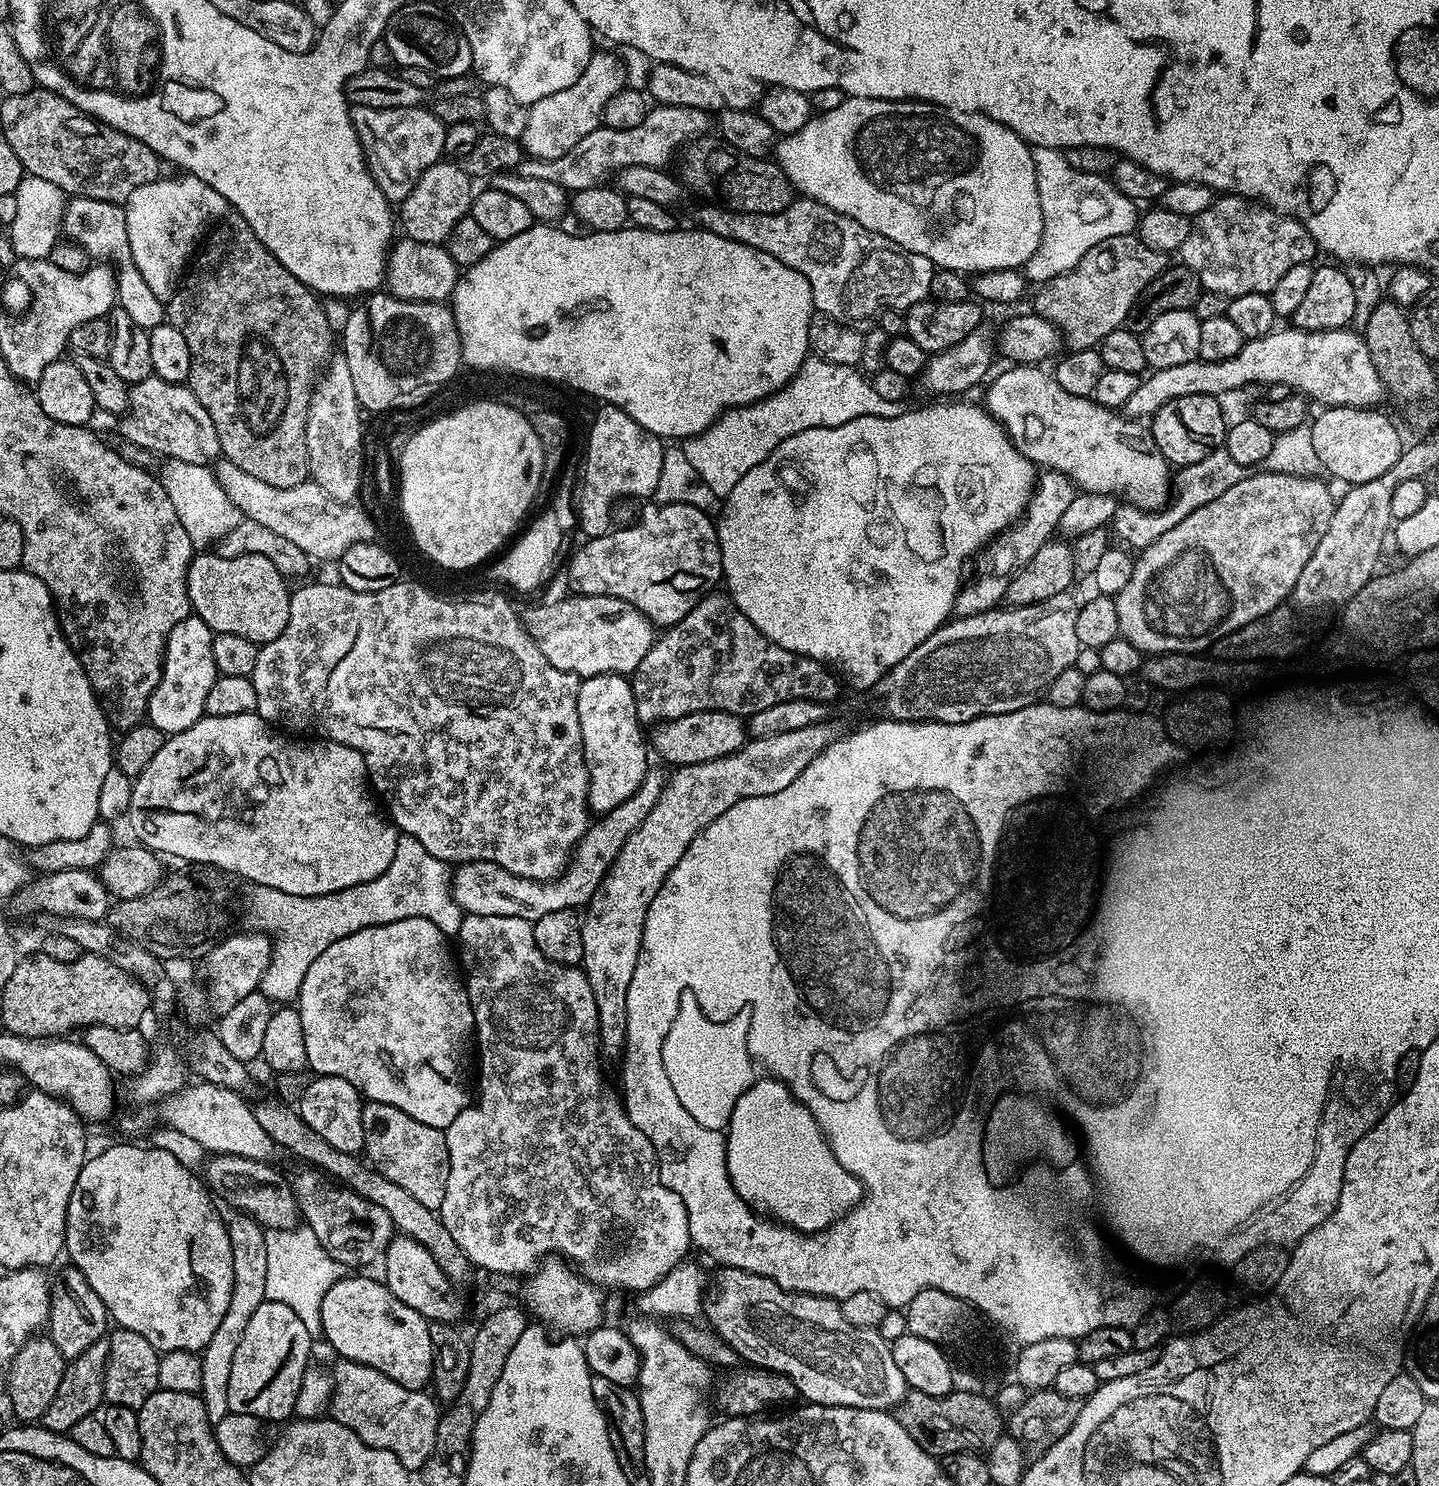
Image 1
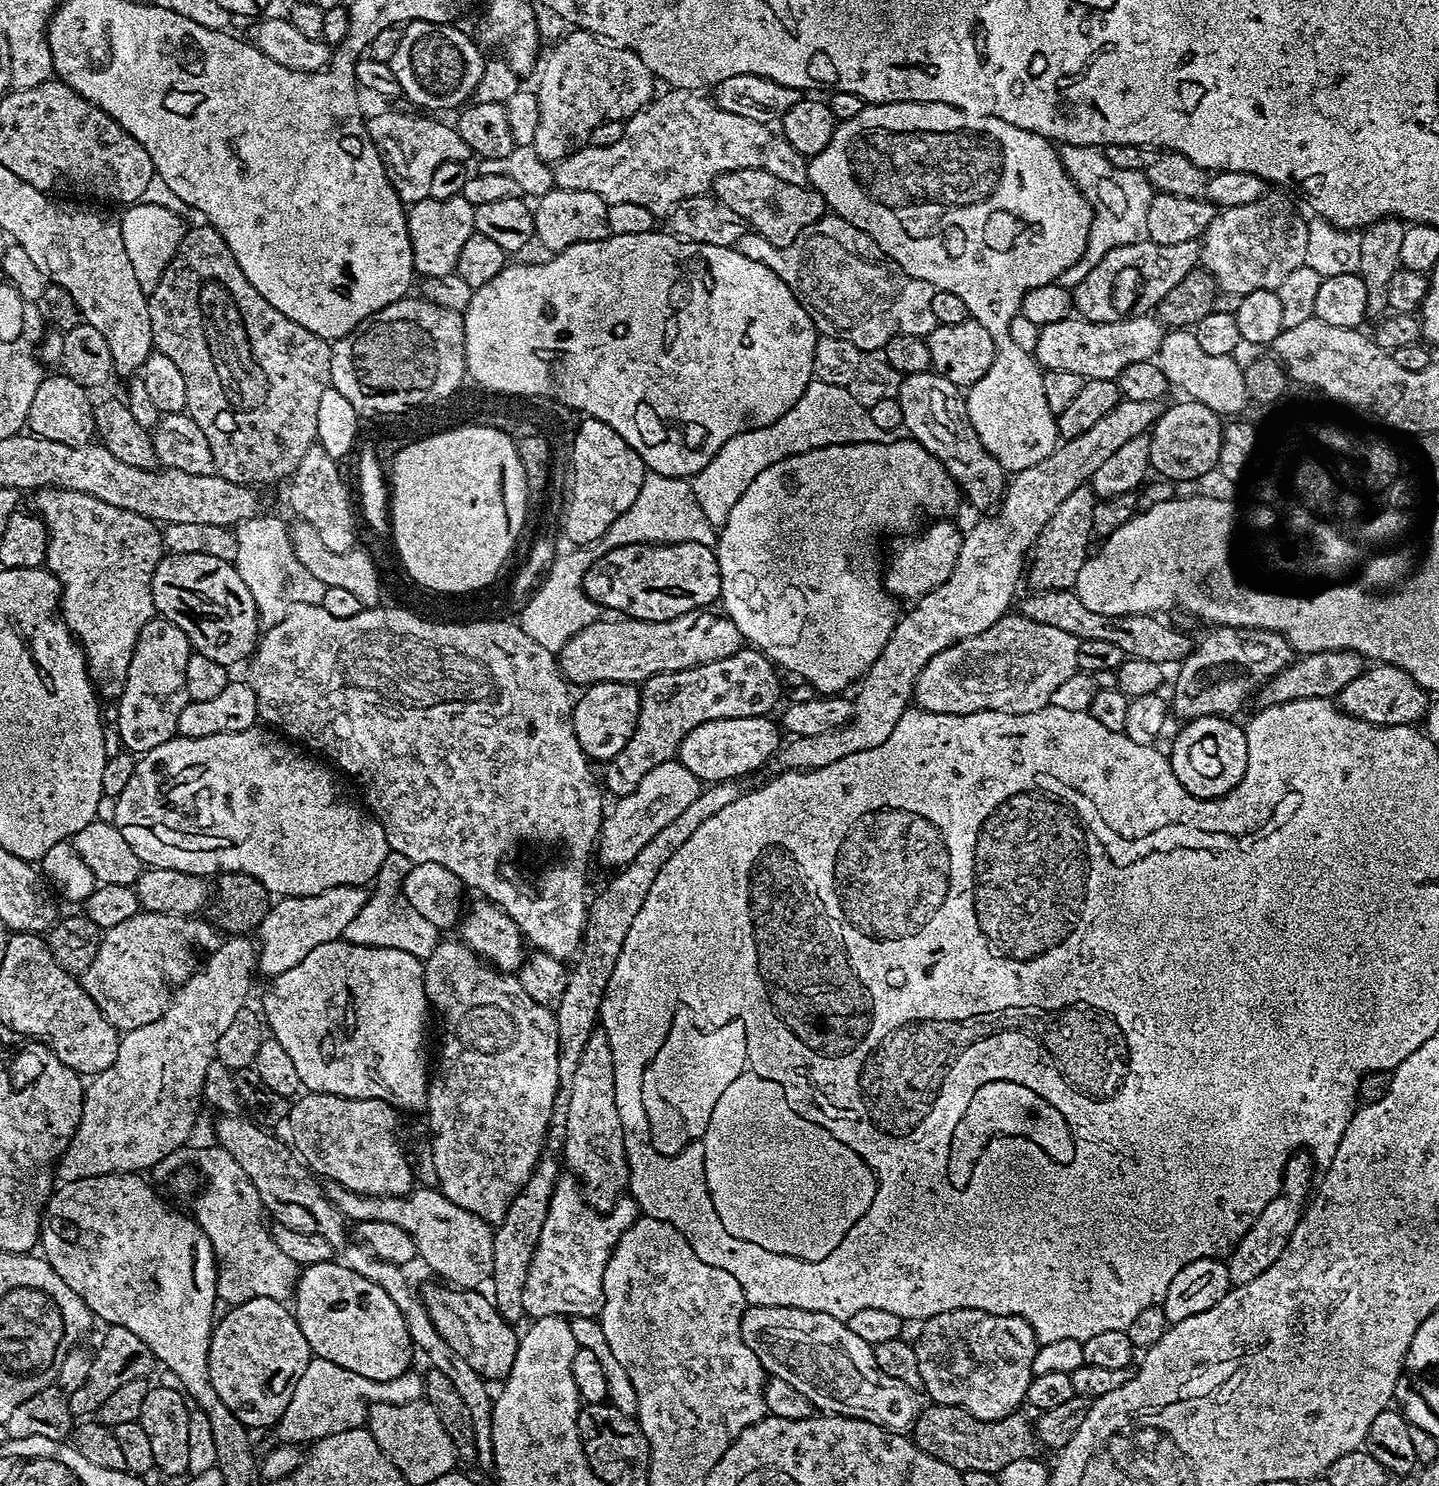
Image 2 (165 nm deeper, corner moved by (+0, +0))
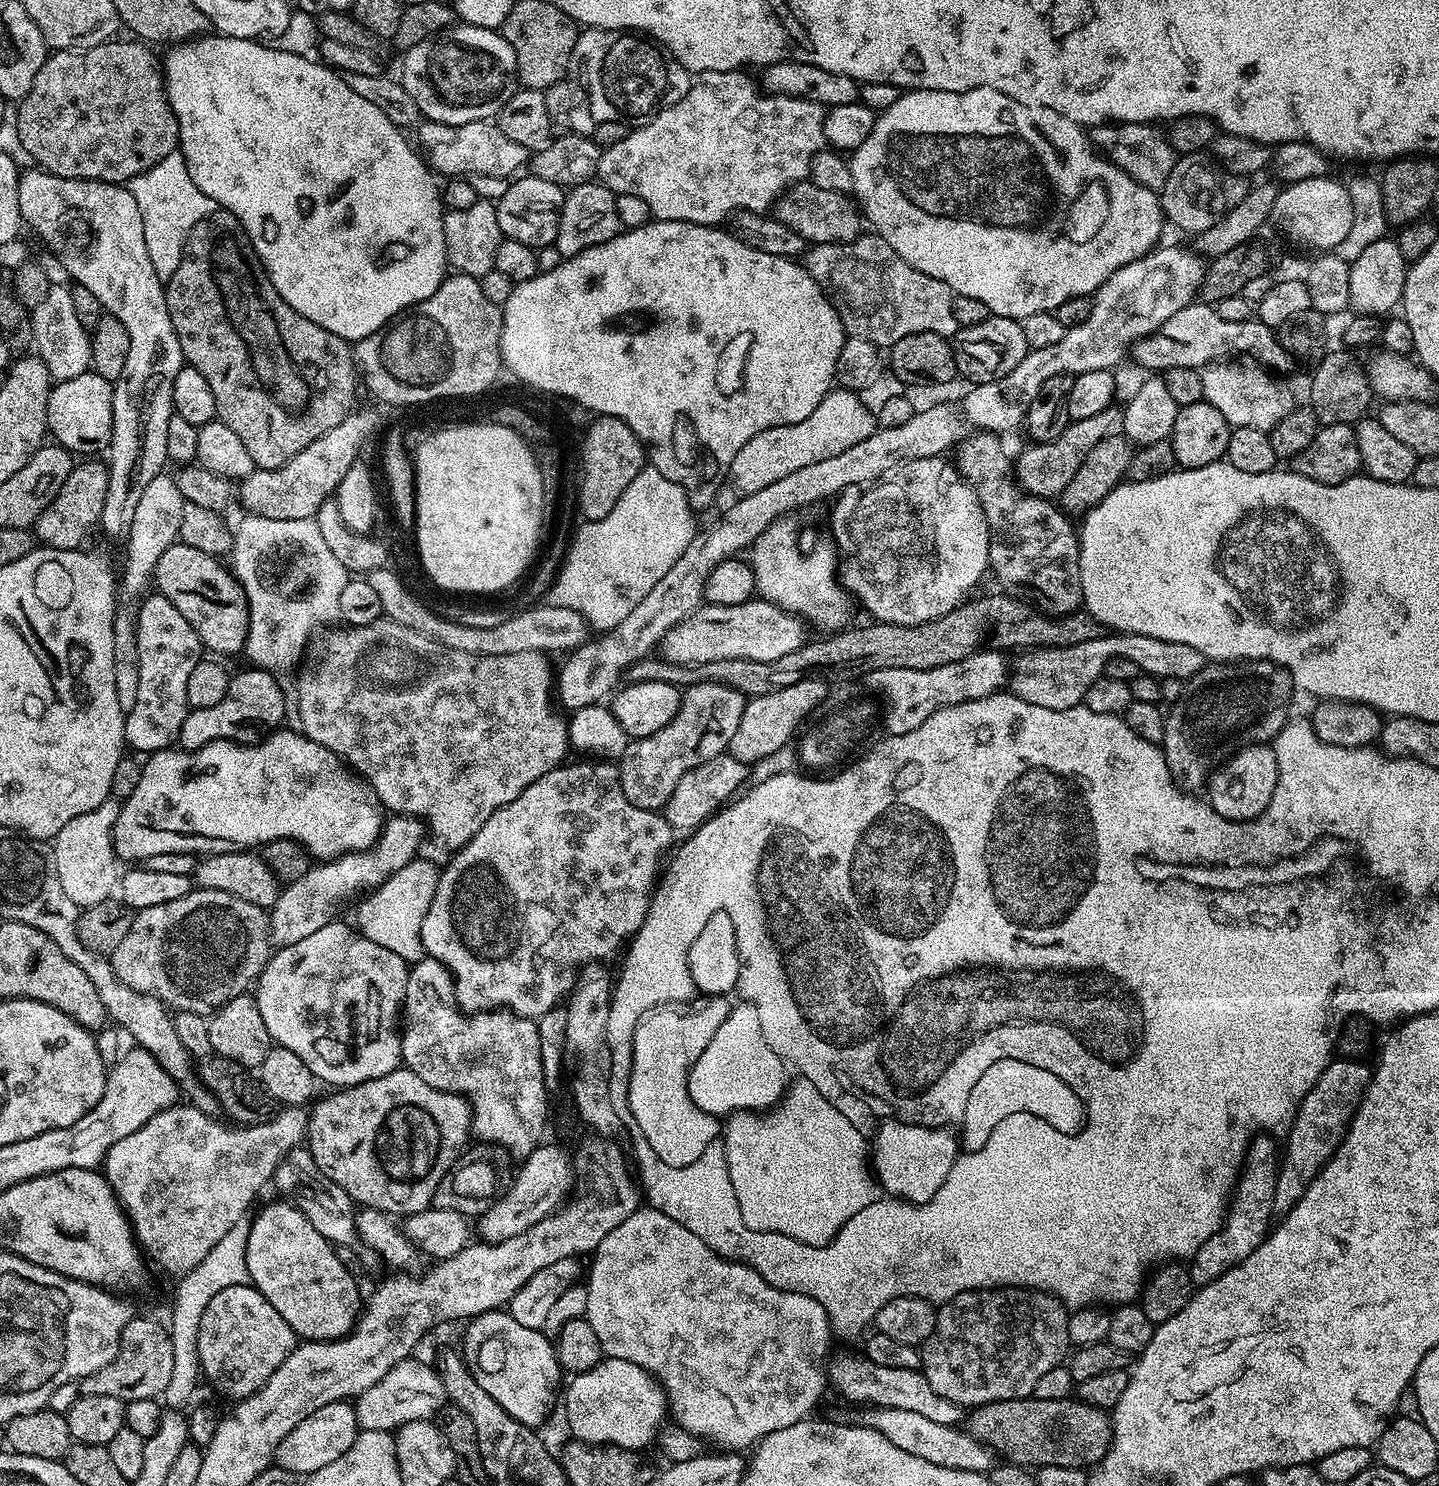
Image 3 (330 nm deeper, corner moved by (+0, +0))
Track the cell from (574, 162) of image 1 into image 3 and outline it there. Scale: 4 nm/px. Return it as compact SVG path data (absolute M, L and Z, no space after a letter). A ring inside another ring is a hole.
M744 70L735 72L706 72L693 83L692 89L678 102L674 102L669 108L661 108L651 118L645 119L639 126L633 127L622 138L622 142L614 142L614 146L603 149L600 153L600 161L596 167L596 176L599 183L605 184L616 196L634 194L634 198L642 198L646 202L649 217L657 220L681 220L691 224L706 224L720 226L724 219L735 217L738 212L767 213L780 199L780 195L793 184L809 179L812 170L812 160L825 147L824 118L825 109L819 104L794 98L793 96L781 96L768 90L761 90L757 81L748 77Z

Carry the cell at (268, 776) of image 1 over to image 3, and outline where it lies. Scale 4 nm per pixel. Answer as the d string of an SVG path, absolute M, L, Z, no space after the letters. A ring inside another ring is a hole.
M293 730L293 732L284 731L273 731L259 742L251 744L237 744L234 740L215 740L193 752L187 750L165 750L163 752L151 753L149 760L152 761L149 764L145 763L141 767L138 787L135 788L134 794L130 794L130 798L123 801L120 805L120 813L111 832L115 855L121 861L143 862L143 860L150 858L154 854L178 854L179 852L222 854L223 852L242 852L255 849L257 846L273 844L276 840L293 840L308 851L313 861L323 862L346 855L348 852L366 851L372 847L379 838L382 827L382 817L380 818L382 808L372 789L367 787L365 781L349 765L345 764L340 757L335 756L330 750L326 750L326 746L314 742L299 730Z

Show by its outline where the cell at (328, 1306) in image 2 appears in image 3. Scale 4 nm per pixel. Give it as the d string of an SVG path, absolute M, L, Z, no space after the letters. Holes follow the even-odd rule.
M268 1204L254 1216L248 1224L244 1255L252 1287L286 1318L297 1337L305 1341L338 1340L348 1335L362 1311L362 1296L360 1300L357 1277L339 1260L323 1231L292 1204Z

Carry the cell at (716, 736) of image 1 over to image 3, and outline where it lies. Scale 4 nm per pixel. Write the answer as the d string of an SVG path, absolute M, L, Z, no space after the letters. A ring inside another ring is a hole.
M805 678L794 682L794 686L786 686L777 692L751 697L745 703L738 728L728 743L728 752L747 766L753 766L774 750L779 750L790 744L791 736L796 727L815 710L825 703L829 685L820 678Z

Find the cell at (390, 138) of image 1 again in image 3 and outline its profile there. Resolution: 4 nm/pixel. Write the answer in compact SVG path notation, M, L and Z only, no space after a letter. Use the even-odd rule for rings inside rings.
M425 119L414 133L417 140L415 143L429 169L436 174L445 172L445 177L448 178L467 178L474 174L512 178L521 171L519 168L523 164L525 167L530 160L526 146L518 146L518 142L506 138L506 134L502 134L495 122L479 120L465 124L443 124Z

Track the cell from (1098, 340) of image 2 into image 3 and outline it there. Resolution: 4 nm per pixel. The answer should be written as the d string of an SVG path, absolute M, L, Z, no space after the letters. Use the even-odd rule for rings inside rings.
M1193 302L1178 310L1178 314L1166 321L1158 332L1136 340L1130 356L1142 367L1152 368L1148 370L1160 374L1170 368L1200 370L1205 365L1231 357L1231 352L1240 352L1239 354L1245 357L1252 357L1268 370L1277 368L1280 372L1288 372L1294 365L1293 358L1280 345L1277 333L1264 325L1259 318L1226 322L1226 318L1218 318L1215 307L1208 302Z

